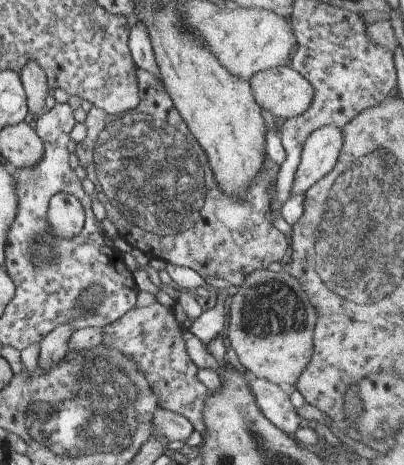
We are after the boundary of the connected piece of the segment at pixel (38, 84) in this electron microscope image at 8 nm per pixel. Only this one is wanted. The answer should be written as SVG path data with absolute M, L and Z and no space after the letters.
M28 62L20 71L19 78L25 91L27 110L30 115L44 113L44 101L48 95L48 80L35 62Z

